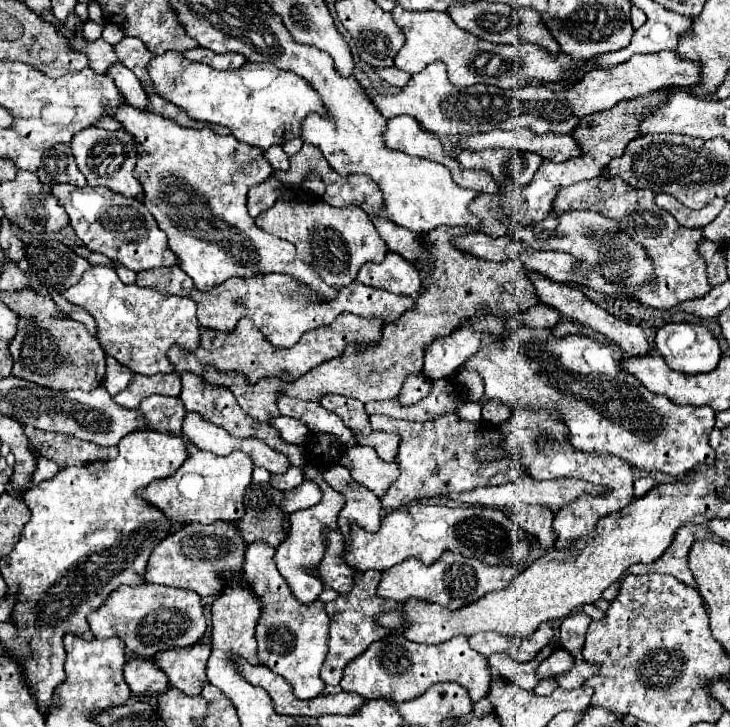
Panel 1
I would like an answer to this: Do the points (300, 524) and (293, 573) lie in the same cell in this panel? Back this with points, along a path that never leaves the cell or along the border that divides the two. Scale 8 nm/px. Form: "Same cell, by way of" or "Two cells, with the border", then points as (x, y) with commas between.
Same cell, by way of (295, 549)

